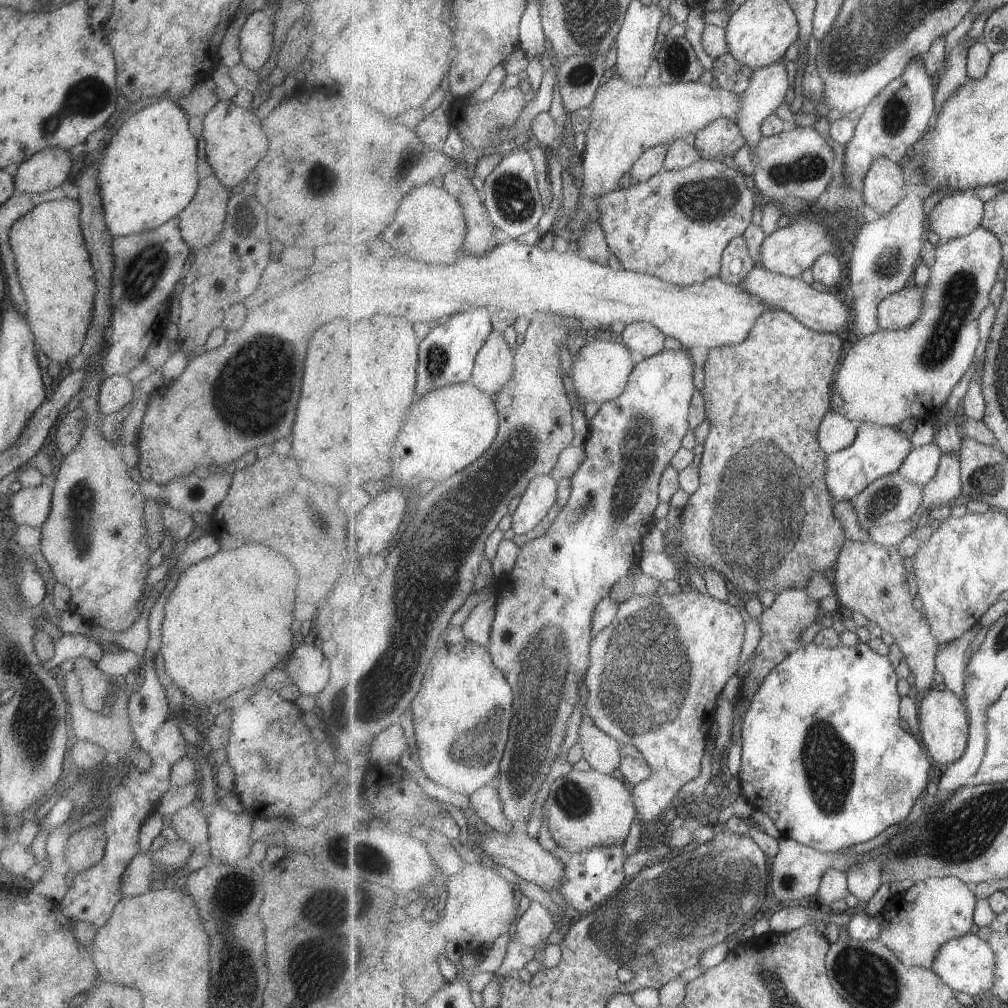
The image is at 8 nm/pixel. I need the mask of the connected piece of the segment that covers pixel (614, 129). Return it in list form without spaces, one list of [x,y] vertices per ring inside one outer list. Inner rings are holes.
[[[618,76],[600,86],[591,104],[591,122],[585,134],[587,142],[581,156],[584,187],[579,196],[576,215],[566,228],[570,247],[577,248],[575,243],[584,236],[588,222],[600,224],[600,208],[596,199],[619,189],[622,178],[647,149],[670,145],[689,132],[697,137],[698,132],[721,117],[730,118],[738,124],[741,105],[740,93],[700,81],[661,83],[659,86],[647,87],[644,84],[629,84]]]

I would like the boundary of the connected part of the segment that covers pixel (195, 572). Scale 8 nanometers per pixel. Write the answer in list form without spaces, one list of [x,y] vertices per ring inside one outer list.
[[[247,543],[230,551],[224,551],[219,548],[213,556],[204,558],[185,568],[184,573],[179,577],[175,588],[164,604],[164,617],[161,622],[161,639],[158,652],[164,662],[164,671],[171,679],[171,682],[184,694],[188,702],[197,700],[202,705],[209,705],[211,702],[227,703],[232,700],[232,694],[238,690],[259,685],[267,672],[281,666],[282,662],[292,654],[295,639],[289,626],[294,621],[293,598],[295,598],[295,584],[297,584],[297,576],[295,576],[295,570],[291,568],[291,564],[287,564],[287,560],[283,556],[275,554],[271,548],[267,548],[267,545],[262,544]]]

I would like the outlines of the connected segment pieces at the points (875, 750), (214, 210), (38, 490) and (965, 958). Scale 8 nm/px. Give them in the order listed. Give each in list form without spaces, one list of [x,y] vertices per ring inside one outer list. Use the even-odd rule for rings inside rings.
[[[811,642],[796,650],[766,676],[761,688],[758,688],[752,698],[742,722],[744,724],[741,742],[742,764],[738,777],[741,794],[752,804],[753,809],[761,810],[773,820],[781,836],[791,837],[804,845],[819,849],[821,852],[839,852],[851,848],[855,844],[869,842],[875,836],[879,836],[881,832],[885,832],[889,826],[903,822],[911,814],[919,796],[925,796],[933,760],[918,738],[901,726],[901,714],[899,714],[901,696],[897,692],[899,679],[891,659],[881,656],[869,644],[863,642],[857,643],[854,647],[841,646],[837,648],[822,647]]]
[[[213,173],[198,179],[191,202],[177,216],[181,238],[193,251],[220,238],[229,197],[229,190]]]
[[[41,484],[38,487],[21,488],[6,496],[8,514],[15,525],[39,527],[50,511],[52,488]]]
[[[971,932],[958,939],[946,942],[937,953],[932,970],[951,985],[954,990],[965,992],[971,996],[990,998],[996,971],[996,952],[989,941],[982,940]]]

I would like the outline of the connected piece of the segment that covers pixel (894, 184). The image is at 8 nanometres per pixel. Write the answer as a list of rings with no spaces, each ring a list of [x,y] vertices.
[[[881,157],[874,160],[861,187],[865,202],[879,216],[885,216],[902,201],[903,184],[905,184],[903,168],[899,166],[899,163],[887,157]]]

